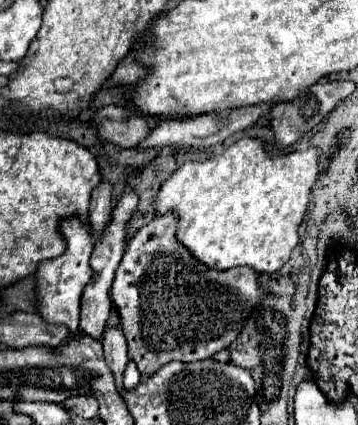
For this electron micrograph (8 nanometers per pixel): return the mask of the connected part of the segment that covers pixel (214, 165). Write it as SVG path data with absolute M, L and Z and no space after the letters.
M244 137L240 141L236 141L232 147L228 147L224 153L216 155L214 159L208 159L204 163L198 163L198 161L190 161L190 163L184 163L180 169L176 169L160 187L156 199L154 199L154 213L156 215L164 215L166 211L174 211L176 217L178 217L178 229L176 229L176 239L192 253L192 257L196 257L200 263L208 265L210 269L216 269L216 271L226 271L226 269L232 269L232 267L252 267L256 273L274 273L278 269L284 267L284 263L290 259L290 253L292 249L298 245L298 227L306 215L306 207L308 207L308 201L310 201L310 191L312 191L312 185L318 177L318 149L316 147L308 147L308 149L302 149L302 151L292 151L292 153L286 153L286 155L280 155L280 157L268 157L266 151L264 151L264 143L260 139L250 139L250 137Z

